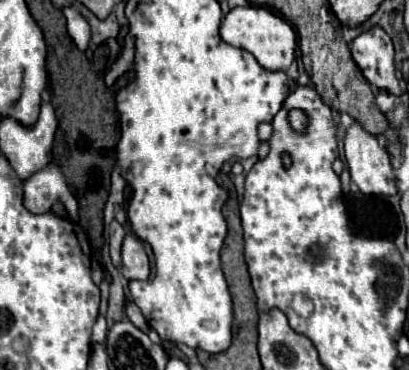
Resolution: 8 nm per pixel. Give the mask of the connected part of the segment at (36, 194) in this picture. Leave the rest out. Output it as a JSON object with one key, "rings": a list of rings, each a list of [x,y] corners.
{"rings":[[[50,162],[40,172],[34,172],[28,180],[24,180],[24,206],[32,214],[44,214],[56,200],[64,202],[72,220],[78,218],[78,204],[66,186],[62,170],[54,162]]]}

